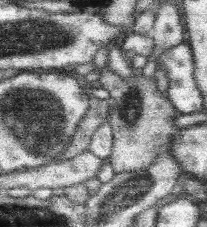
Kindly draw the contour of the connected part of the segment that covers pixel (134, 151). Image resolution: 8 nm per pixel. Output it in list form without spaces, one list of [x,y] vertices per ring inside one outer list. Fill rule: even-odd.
[[[104,47],[94,56],[91,62],[96,68],[102,69],[102,74],[97,85],[107,89],[114,99],[107,122],[113,131],[113,148],[108,156],[109,164],[114,173],[136,172],[138,169],[147,168],[153,163],[155,157],[166,150],[166,145],[177,131],[174,118],[180,113],[171,104],[166,92],[158,90],[154,77],[144,77],[142,69],[132,72],[130,78],[122,78],[119,74],[108,71],[109,50]]]

